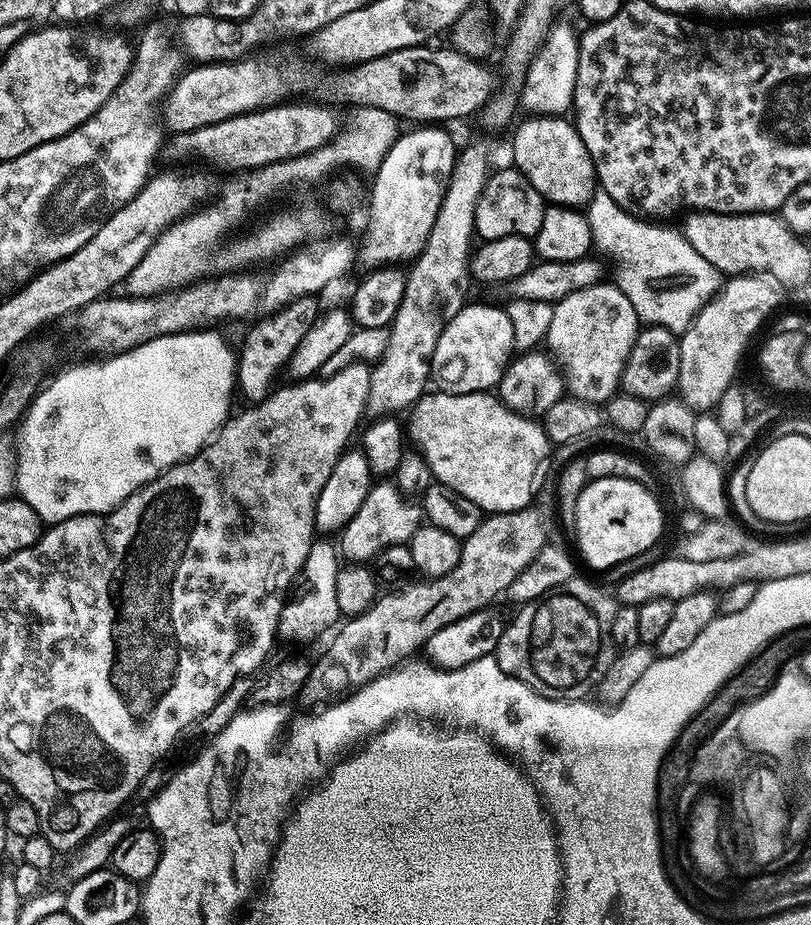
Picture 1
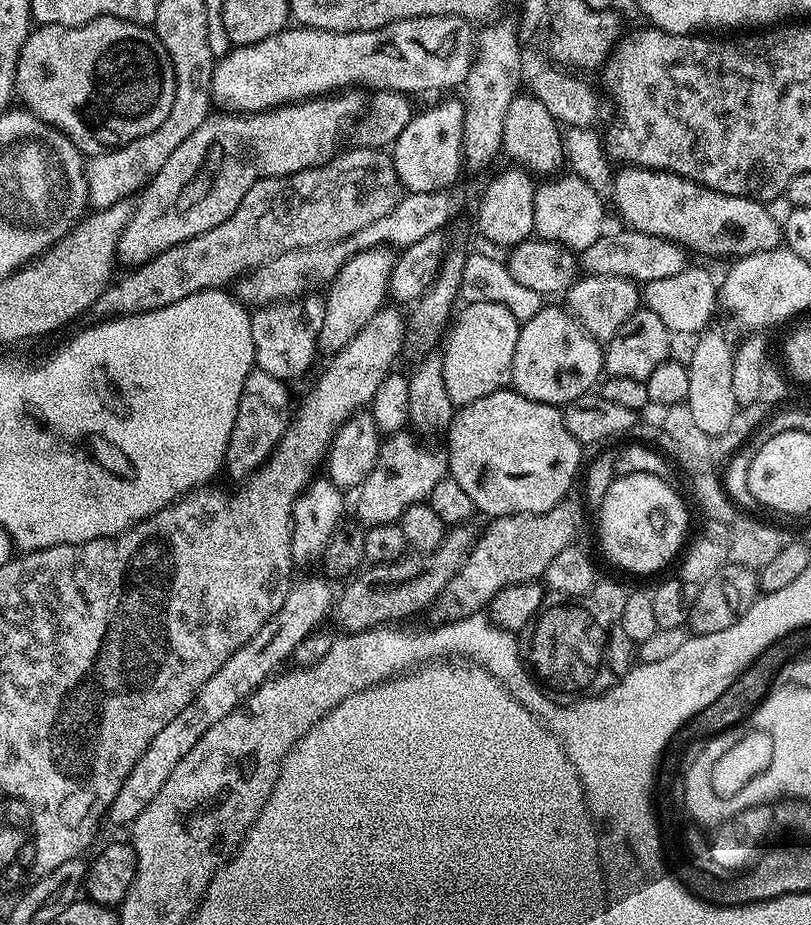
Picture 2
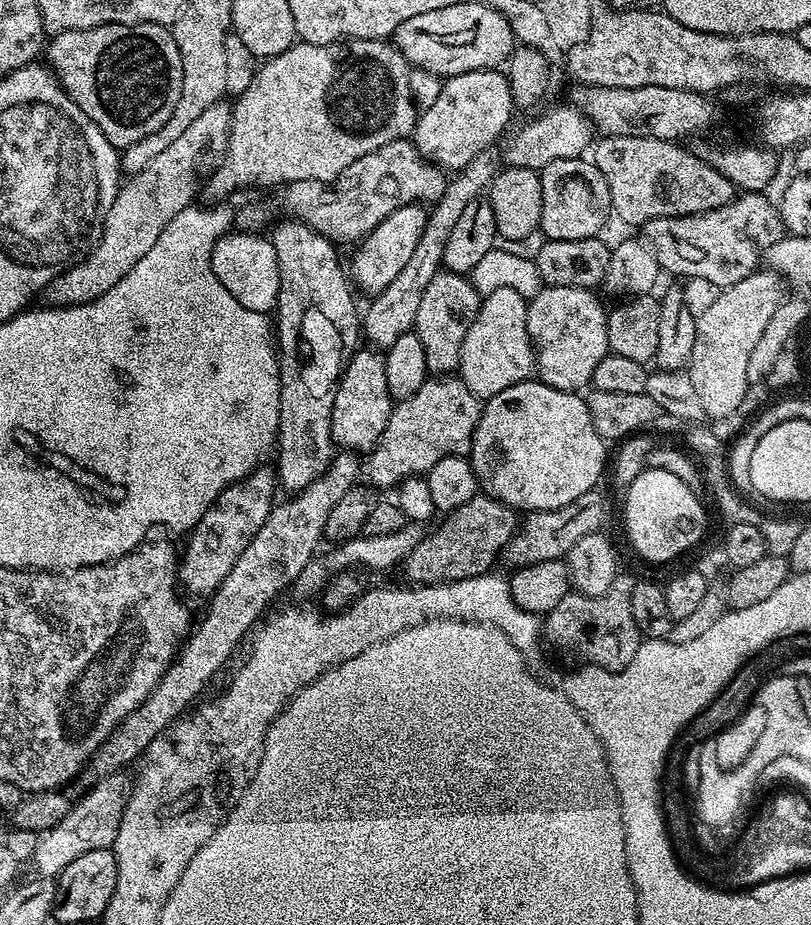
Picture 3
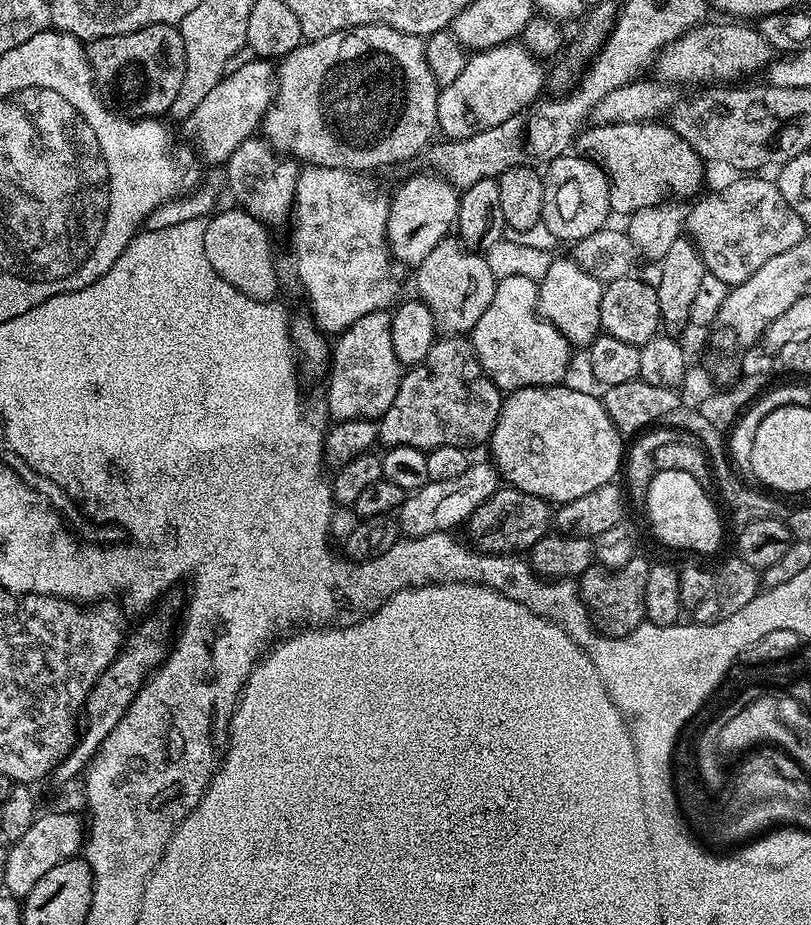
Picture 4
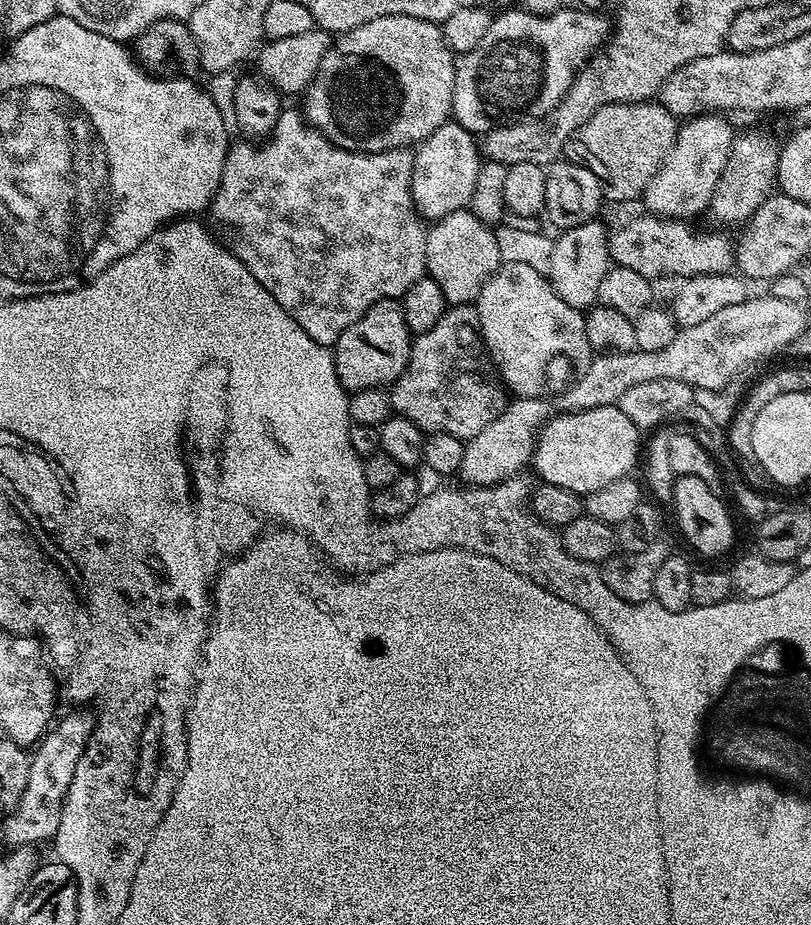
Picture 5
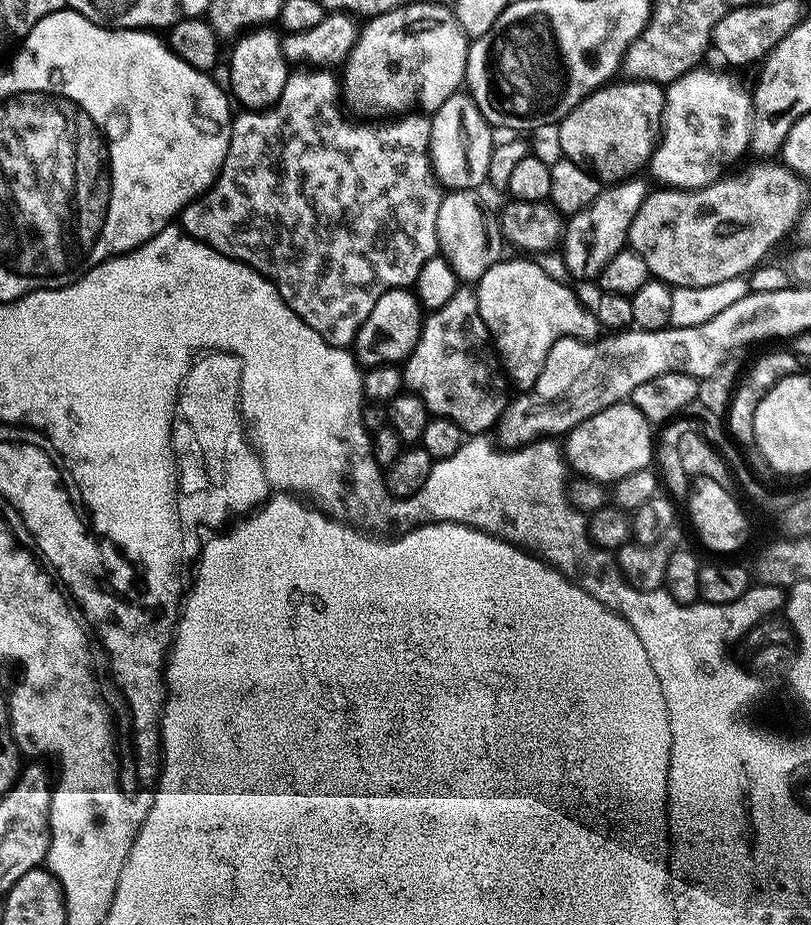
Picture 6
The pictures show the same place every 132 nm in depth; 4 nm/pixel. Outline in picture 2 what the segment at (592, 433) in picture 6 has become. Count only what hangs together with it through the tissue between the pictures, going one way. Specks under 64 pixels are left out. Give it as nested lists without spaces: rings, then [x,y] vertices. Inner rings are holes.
[[[501,390],[478,398],[478,402],[463,405],[453,415],[446,429],[448,444],[448,470],[450,478],[470,494],[477,513],[485,517],[513,516],[527,512],[545,512],[561,503],[581,471],[580,452],[577,442],[564,425],[564,413],[557,405],[534,402],[515,390]]]

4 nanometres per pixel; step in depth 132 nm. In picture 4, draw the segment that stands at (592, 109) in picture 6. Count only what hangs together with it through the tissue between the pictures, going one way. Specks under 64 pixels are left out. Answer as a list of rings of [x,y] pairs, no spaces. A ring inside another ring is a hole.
[[[635,120],[621,124],[592,124],[575,137],[574,152],[577,156],[585,156],[586,159],[593,160],[604,169],[604,173],[608,176],[612,212],[620,215],[621,218],[627,218],[633,212],[655,204],[684,198],[680,196],[695,197],[701,191],[700,183],[704,180],[705,161],[701,160],[697,152],[685,140],[678,138],[678,134],[674,134],[674,130],[664,122]]]

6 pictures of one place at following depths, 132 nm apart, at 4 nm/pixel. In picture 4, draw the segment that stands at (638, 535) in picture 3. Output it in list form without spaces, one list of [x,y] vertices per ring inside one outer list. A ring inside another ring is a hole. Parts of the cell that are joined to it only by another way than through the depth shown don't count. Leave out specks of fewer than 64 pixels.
[[[662,470],[655,472],[650,482],[643,511],[648,514],[652,532],[668,548],[681,548],[688,552],[716,552],[724,528],[720,525],[720,512],[708,497],[709,489],[698,482],[686,470]]]

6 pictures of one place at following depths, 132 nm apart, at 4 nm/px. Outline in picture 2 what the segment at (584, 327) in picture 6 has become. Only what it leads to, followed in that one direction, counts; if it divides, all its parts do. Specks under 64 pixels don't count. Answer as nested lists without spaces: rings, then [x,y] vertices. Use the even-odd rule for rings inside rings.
[[[474,302],[473,304],[464,304],[459,309],[458,315],[447,333],[447,336],[449,335],[448,342],[444,348],[442,347],[444,358],[442,378],[446,380],[446,394],[450,394],[450,402],[453,406],[473,404],[478,402],[478,398],[486,398],[486,394],[494,394],[511,385],[514,346],[518,346],[520,326],[521,321],[516,320],[514,314],[498,302]]]

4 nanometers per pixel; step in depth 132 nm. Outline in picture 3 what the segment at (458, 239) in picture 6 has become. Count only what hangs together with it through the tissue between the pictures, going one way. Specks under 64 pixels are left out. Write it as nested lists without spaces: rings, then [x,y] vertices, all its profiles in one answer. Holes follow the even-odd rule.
[[[437,271],[430,286],[426,286],[414,330],[422,340],[426,366],[433,377],[447,376],[459,369],[462,342],[466,342],[466,334],[478,314],[481,299],[482,293],[472,285],[471,279],[459,272]]]

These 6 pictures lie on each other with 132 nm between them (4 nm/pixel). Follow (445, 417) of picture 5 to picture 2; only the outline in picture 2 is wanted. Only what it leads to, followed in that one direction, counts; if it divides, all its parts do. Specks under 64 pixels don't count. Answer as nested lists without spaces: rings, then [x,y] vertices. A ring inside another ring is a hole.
[[[408,430],[393,432],[381,443],[374,470],[360,483],[355,519],[361,525],[395,524],[412,504],[419,504],[439,480],[449,475],[448,454],[443,447],[432,449],[419,444]]]

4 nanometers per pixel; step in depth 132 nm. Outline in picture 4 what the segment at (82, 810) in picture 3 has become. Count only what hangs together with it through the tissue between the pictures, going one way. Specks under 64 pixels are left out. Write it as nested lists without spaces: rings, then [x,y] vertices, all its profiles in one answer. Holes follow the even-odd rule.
[[[48,812],[37,815],[34,826],[30,826],[28,833],[18,842],[14,842],[7,849],[5,880],[2,888],[7,895],[23,898],[34,885],[42,879],[42,874],[47,874],[58,866],[58,862],[73,859],[81,851],[86,839],[86,824],[79,820],[72,812]]]

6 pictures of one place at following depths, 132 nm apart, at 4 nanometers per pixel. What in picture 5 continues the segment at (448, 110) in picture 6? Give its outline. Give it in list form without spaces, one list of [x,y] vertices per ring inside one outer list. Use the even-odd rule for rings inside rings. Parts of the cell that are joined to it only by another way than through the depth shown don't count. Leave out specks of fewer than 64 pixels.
[[[453,120],[417,145],[412,160],[411,197],[421,217],[426,219],[428,212],[432,212],[432,222],[435,222],[448,213],[463,211],[472,201],[481,163],[482,154],[475,135]]]

